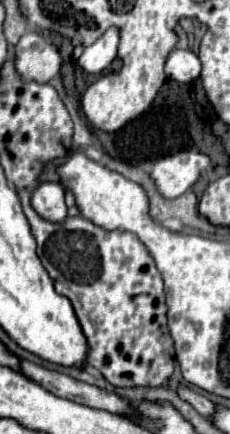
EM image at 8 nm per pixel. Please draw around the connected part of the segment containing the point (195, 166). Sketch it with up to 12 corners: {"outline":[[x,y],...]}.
{"outline":[[182,149],[155,161],[147,173],[161,197],[183,195],[211,159]]}

